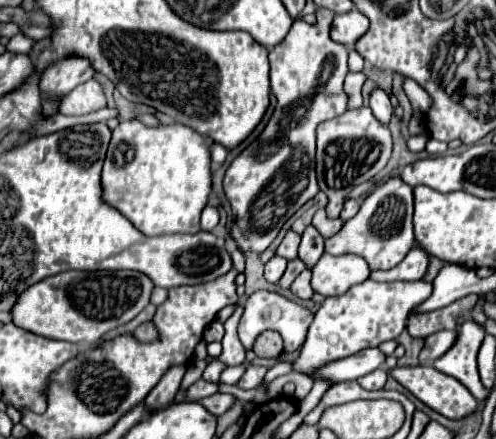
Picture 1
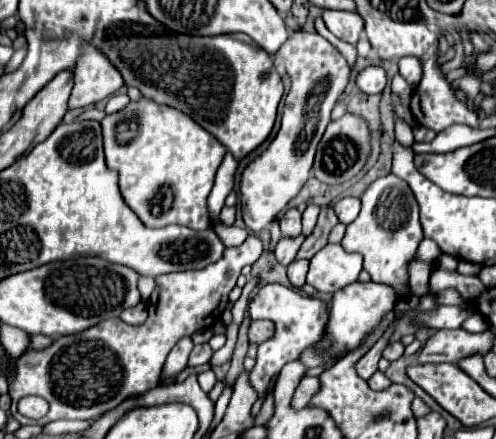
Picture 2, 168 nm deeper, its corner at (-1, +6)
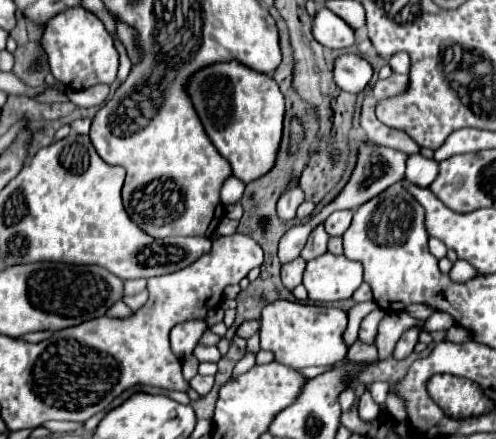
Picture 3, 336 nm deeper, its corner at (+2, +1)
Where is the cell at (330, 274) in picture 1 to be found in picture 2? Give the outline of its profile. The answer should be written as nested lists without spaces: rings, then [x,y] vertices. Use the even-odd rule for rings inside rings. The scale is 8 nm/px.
[[[328,243],[310,259],[306,283],[316,291],[336,293],[338,289],[354,283],[362,271],[362,255],[348,253],[340,245]]]

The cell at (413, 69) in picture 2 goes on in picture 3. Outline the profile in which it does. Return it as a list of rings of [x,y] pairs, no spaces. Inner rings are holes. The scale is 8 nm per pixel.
[[[397,52],[397,54],[393,54],[391,60],[389,60],[389,66],[391,66],[393,72],[397,72],[397,74],[409,74],[409,70],[411,70],[409,54],[407,54],[407,52]]]

